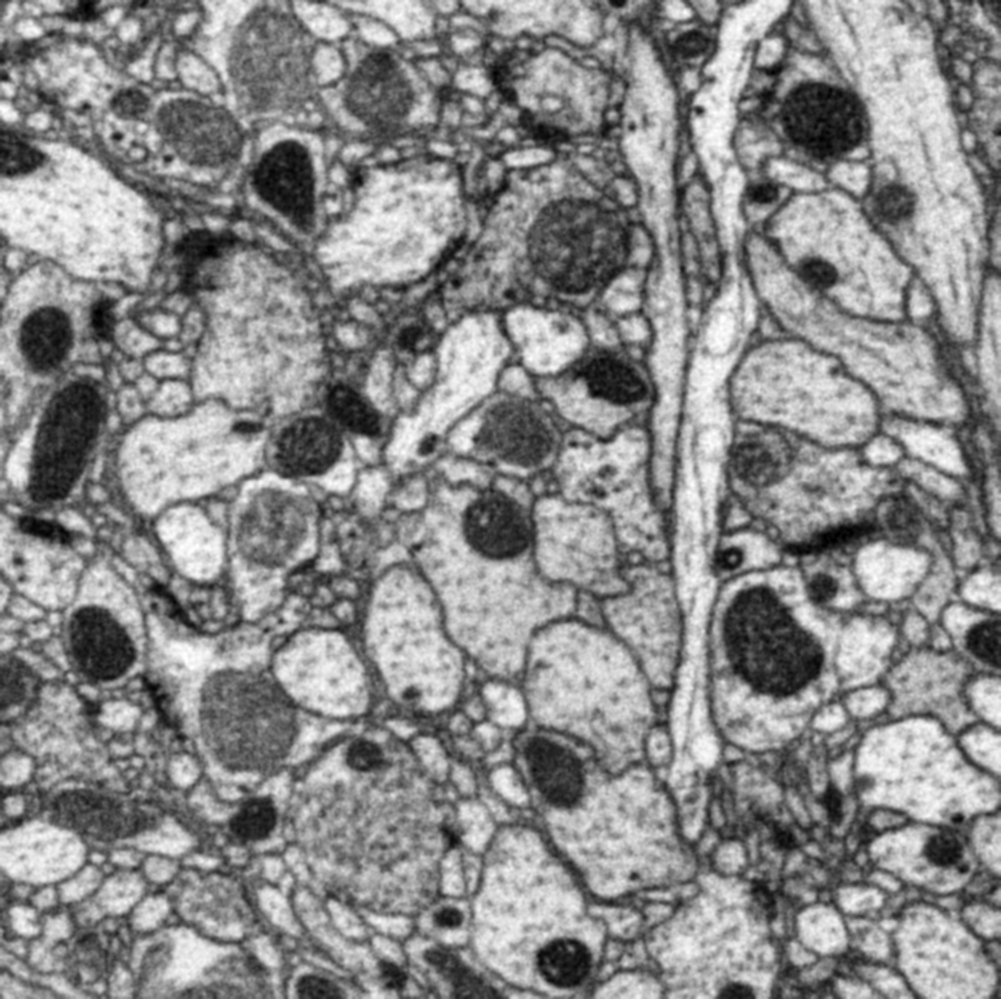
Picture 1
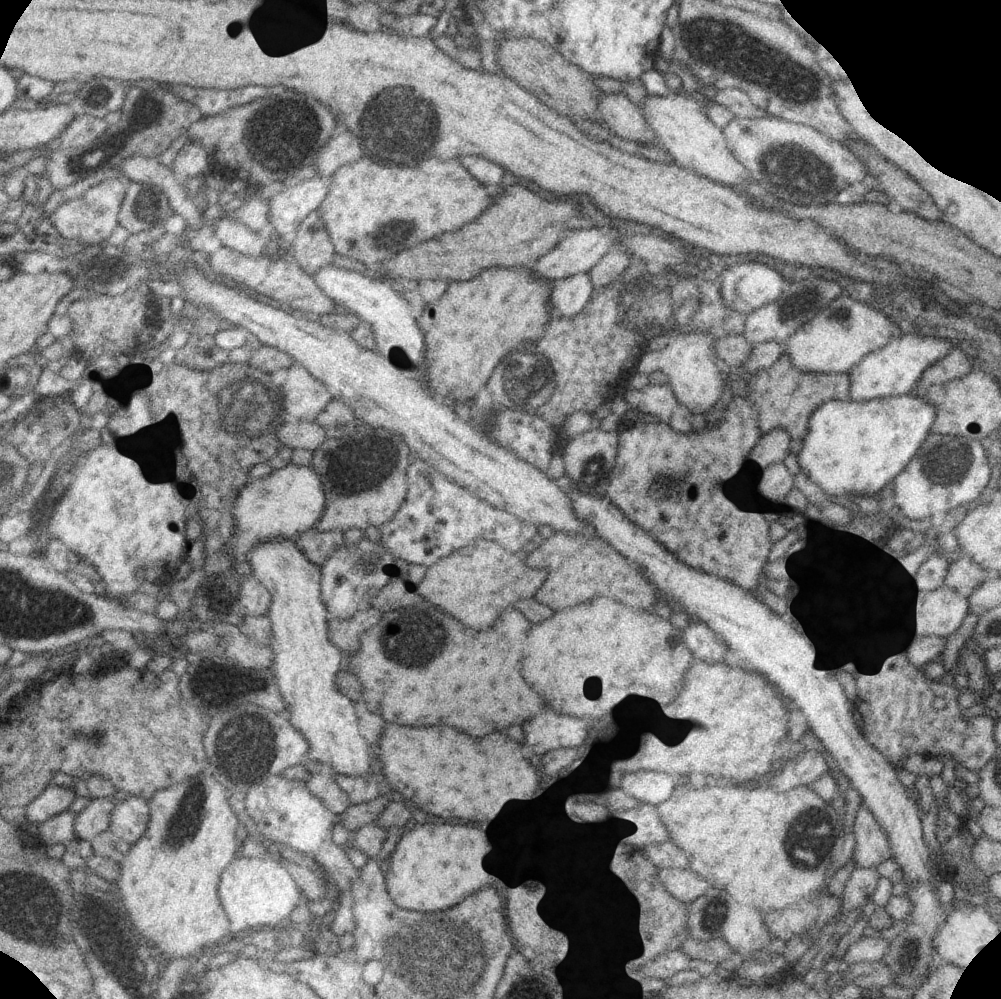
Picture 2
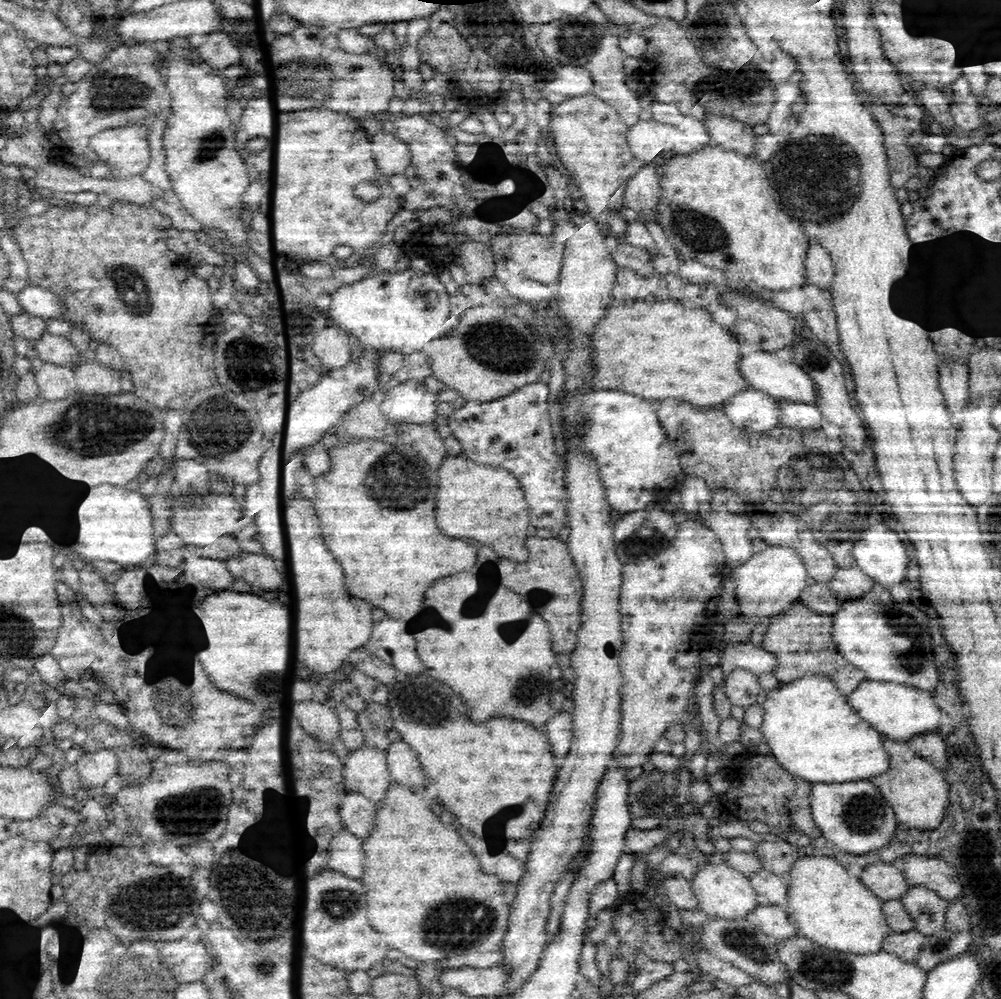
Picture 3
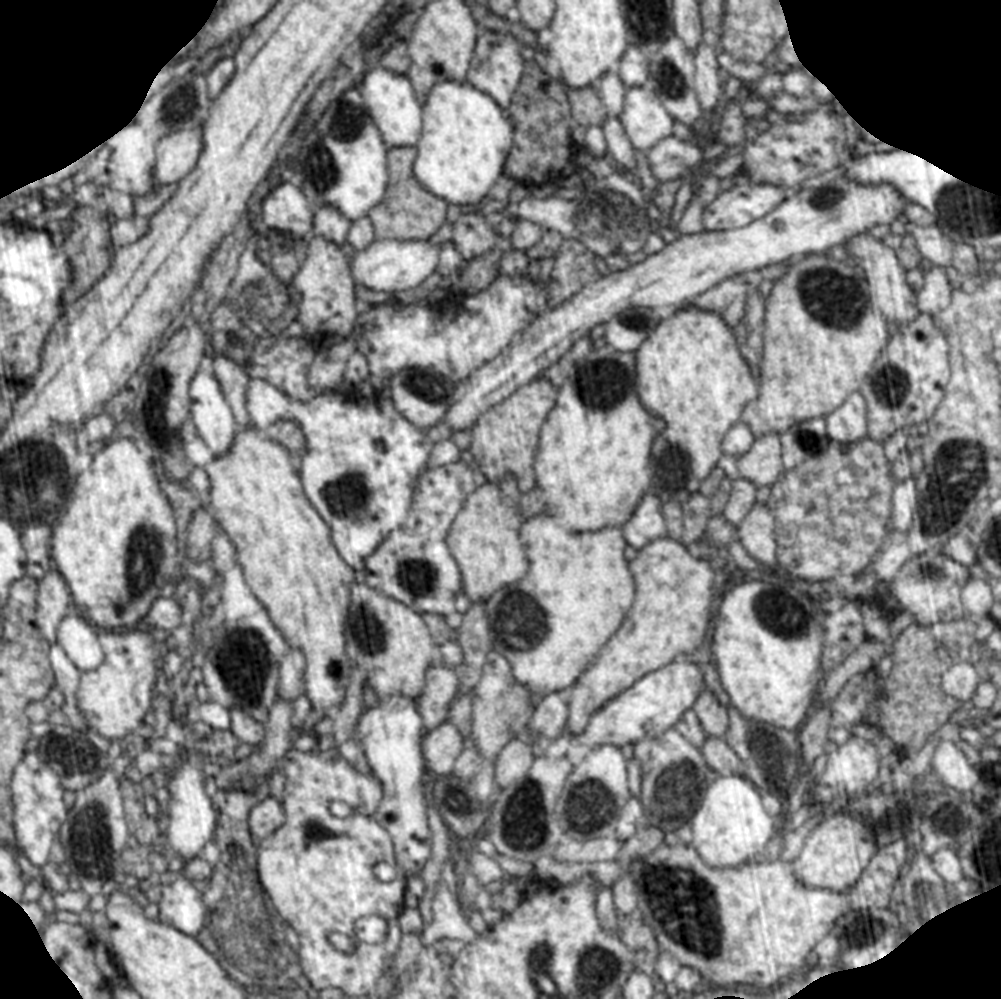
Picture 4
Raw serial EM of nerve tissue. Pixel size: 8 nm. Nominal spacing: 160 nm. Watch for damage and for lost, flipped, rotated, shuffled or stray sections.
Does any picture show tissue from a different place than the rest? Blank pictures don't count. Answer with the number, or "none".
none

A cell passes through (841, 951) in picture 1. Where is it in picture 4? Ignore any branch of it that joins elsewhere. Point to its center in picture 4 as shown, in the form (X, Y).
(646, 121)

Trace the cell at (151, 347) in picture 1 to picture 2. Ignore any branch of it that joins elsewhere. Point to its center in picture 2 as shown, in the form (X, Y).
(58, 830)

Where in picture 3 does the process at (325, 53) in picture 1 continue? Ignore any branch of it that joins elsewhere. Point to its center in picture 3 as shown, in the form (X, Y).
(218, 51)

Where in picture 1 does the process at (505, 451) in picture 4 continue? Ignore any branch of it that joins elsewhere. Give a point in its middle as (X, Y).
(648, 618)

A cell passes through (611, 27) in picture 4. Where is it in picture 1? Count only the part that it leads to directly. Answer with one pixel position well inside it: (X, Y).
(941, 960)

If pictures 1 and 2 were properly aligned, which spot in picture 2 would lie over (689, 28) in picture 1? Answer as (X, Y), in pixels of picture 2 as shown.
(136, 190)

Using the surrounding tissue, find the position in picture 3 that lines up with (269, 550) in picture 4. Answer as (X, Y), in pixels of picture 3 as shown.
(607, 321)

